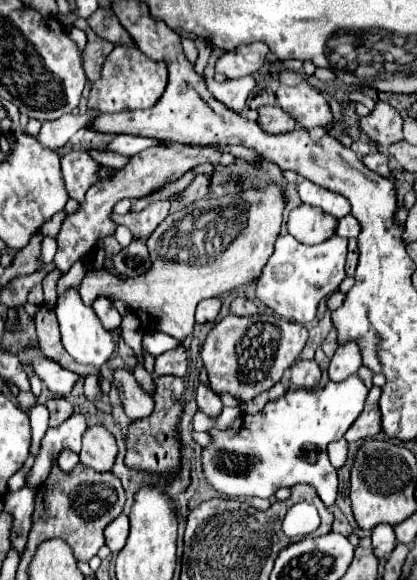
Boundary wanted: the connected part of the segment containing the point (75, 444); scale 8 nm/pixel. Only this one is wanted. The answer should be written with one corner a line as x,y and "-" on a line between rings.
72,414
70,420
66,420
60,428
48,428
44,440
42,440
42,450
40,456
34,462
34,468
28,476
28,486
36,490
42,482
44,476
50,472
50,462
54,460
56,454
60,454
64,448
72,448
74,452
80,450
82,446
82,434
86,432
88,424
82,414

